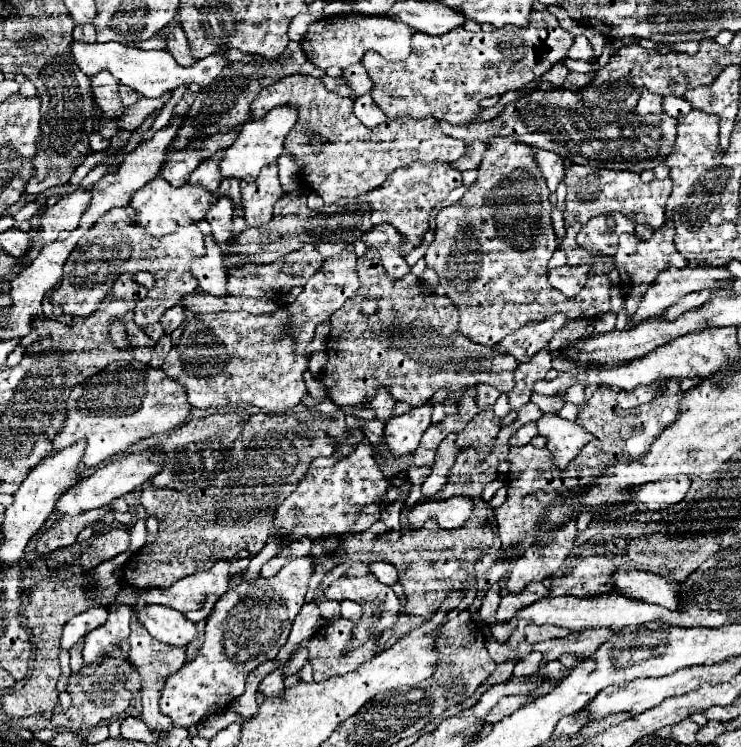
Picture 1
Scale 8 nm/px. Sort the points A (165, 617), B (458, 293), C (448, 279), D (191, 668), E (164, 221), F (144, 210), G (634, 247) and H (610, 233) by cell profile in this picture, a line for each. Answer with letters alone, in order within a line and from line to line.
A
B C
D
E F
G
H

